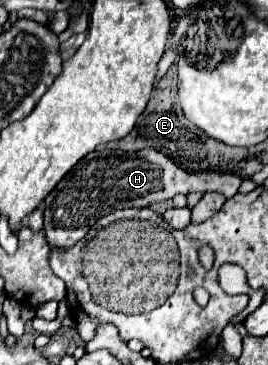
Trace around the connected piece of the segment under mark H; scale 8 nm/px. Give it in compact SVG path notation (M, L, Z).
M145 148L139 152L123 150L93 150L79 164L65 174L65 178L55 186L55 190L43 202L45 216L45 236L51 250L69 250L79 240L83 240L89 228L103 216L123 210L123 208L145 208L157 202L171 200L177 194L191 192L219 192L225 198L233 198L241 178L235 174L221 172L199 172L191 174L179 168L169 156L155 148Z

